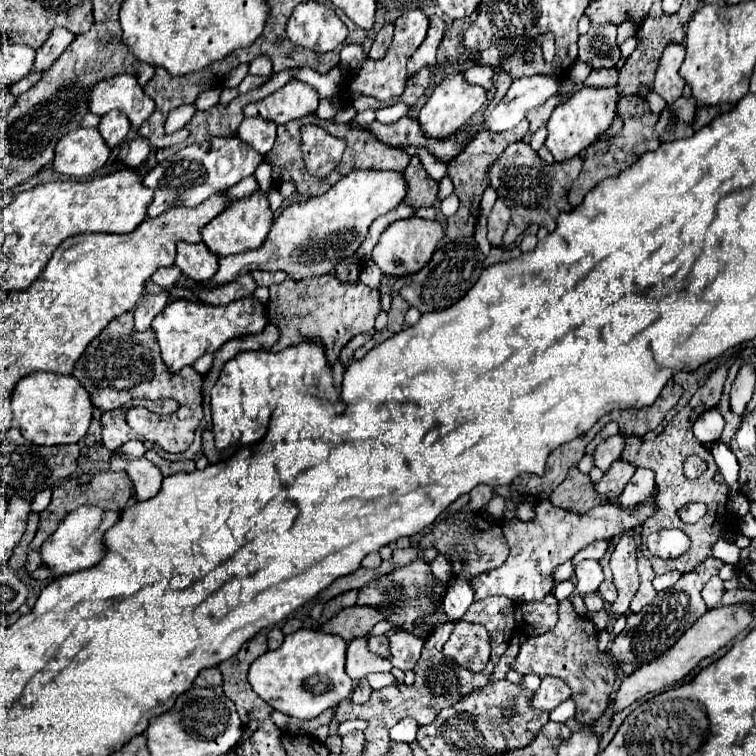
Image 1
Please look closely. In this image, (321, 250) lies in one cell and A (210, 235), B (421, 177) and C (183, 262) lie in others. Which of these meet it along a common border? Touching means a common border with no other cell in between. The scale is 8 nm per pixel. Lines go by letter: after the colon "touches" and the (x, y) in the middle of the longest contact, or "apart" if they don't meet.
A: touches (251, 249)
B: touches (406, 184)
C: touches (216, 271)

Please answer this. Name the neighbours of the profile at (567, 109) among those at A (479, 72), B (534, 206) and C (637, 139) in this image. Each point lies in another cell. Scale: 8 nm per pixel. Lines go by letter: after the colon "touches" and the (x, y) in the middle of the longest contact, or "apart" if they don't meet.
A: apart
B: touches (567, 158)
C: touches (592, 143)

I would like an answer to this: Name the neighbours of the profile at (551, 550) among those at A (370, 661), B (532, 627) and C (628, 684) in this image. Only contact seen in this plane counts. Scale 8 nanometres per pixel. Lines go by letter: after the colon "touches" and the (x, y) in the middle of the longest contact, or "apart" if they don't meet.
A: apart
B: touches (533, 600)
C: apart

